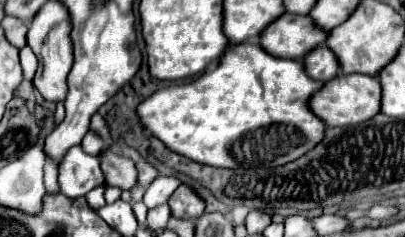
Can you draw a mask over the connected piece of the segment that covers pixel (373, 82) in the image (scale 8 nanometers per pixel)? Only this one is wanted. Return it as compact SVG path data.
M338 75L334 81L328 81L322 91L318 91L312 97L312 111L318 115L328 127L350 127L364 123L372 119L374 115L380 113L380 103L382 103L382 87L376 77L370 75Z

